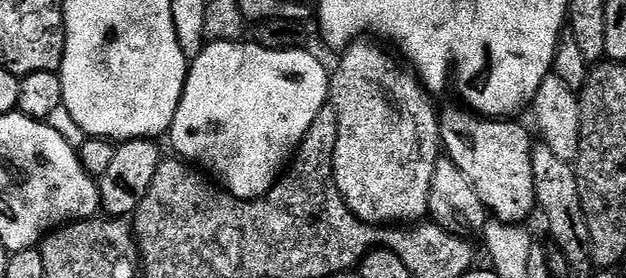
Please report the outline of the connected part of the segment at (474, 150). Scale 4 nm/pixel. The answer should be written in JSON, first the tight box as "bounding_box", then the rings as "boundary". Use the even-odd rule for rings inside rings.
{"bounding_box":[440,106,538,225],"boundary":[[[459,106],[460,108],[448,108],[443,109],[440,112],[440,143],[442,145],[443,151],[446,153],[447,159],[454,162],[454,166],[458,166],[458,170],[462,170],[462,174],[466,174],[466,178],[470,178],[470,186],[474,186],[474,194],[478,194],[478,198],[482,198],[485,208],[488,209],[489,213],[495,219],[506,222],[507,224],[518,224],[523,225],[525,223],[524,219],[527,218],[531,212],[535,213],[537,211],[538,205],[536,203],[536,195],[534,194],[534,170],[532,169],[532,150],[534,147],[534,136],[531,131],[527,132],[520,124],[512,124],[511,119],[508,118],[489,118],[487,116],[481,116],[467,107]]]}

